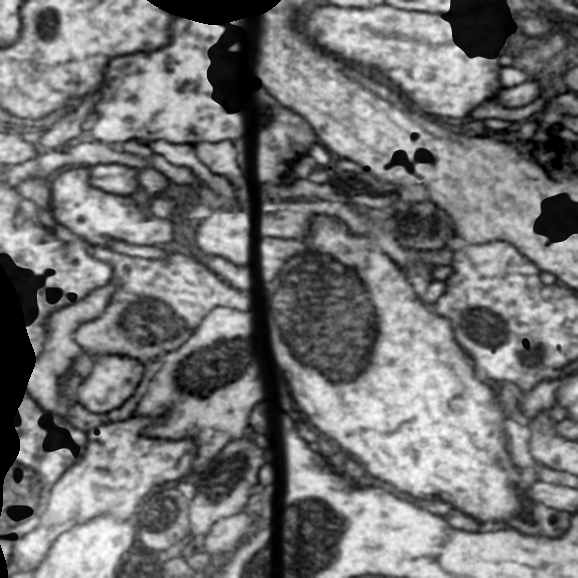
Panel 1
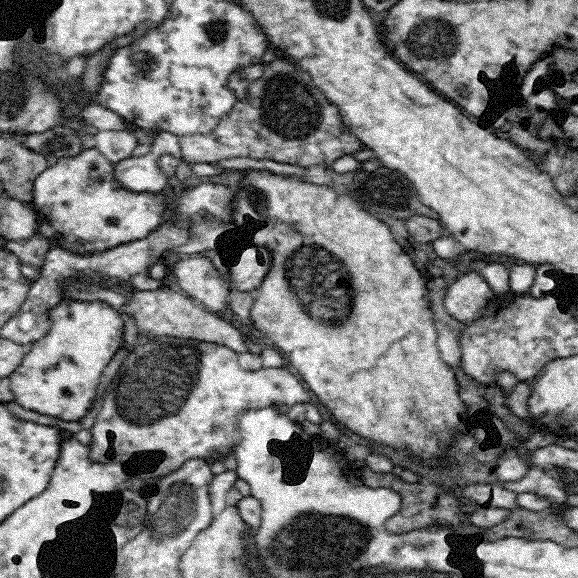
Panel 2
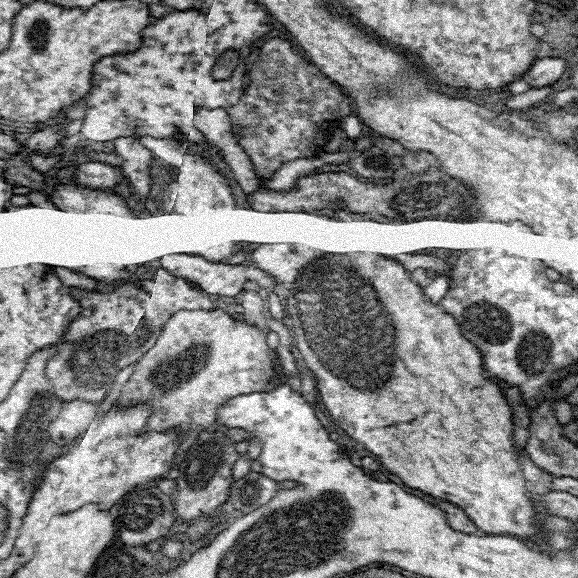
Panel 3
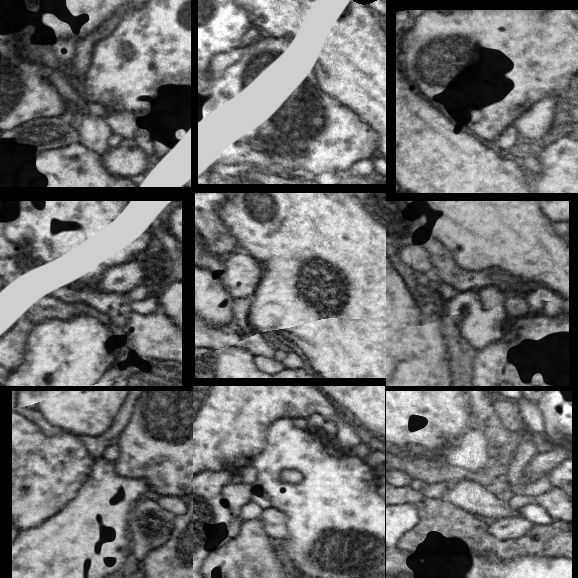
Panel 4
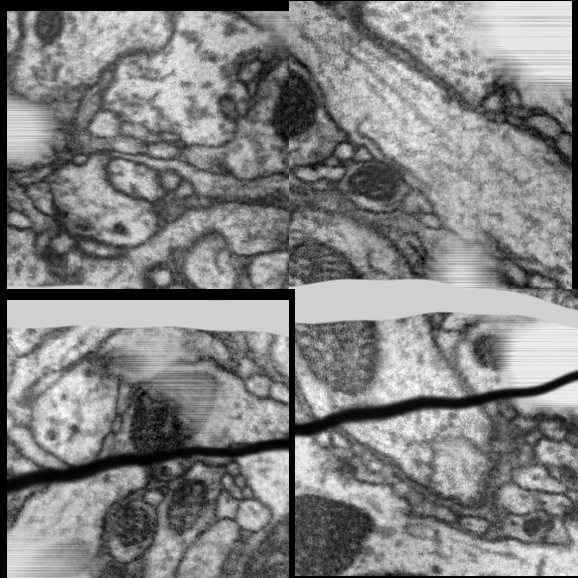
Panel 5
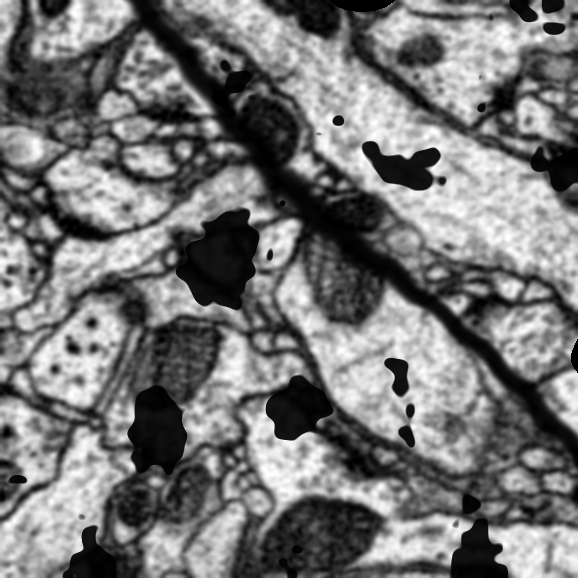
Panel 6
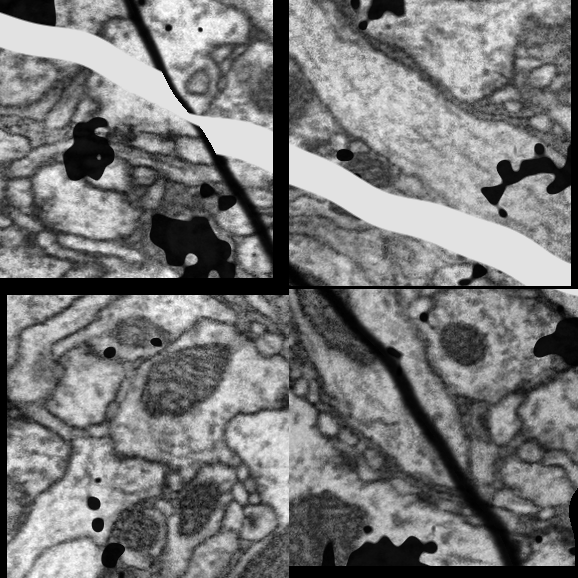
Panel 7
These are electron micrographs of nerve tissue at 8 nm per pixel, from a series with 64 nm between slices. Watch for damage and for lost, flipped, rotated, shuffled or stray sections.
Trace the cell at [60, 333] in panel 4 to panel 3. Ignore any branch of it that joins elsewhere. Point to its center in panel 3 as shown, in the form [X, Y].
[78, 417]

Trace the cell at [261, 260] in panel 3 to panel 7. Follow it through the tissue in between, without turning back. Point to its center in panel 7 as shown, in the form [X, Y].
[257, 254]

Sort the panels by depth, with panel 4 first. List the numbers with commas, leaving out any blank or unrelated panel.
4, 2, 6, 5, 7, 1, 3

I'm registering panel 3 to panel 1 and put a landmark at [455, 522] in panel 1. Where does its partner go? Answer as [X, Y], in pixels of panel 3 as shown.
[461, 523]

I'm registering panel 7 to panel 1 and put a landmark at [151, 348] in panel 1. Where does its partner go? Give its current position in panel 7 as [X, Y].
[130, 357]

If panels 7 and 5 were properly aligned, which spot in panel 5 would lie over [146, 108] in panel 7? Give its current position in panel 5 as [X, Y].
[163, 118]

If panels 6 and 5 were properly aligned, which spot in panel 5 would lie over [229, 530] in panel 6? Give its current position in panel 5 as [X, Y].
[225, 547]

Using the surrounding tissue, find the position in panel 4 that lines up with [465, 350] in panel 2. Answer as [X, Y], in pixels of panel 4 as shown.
[477, 367]

